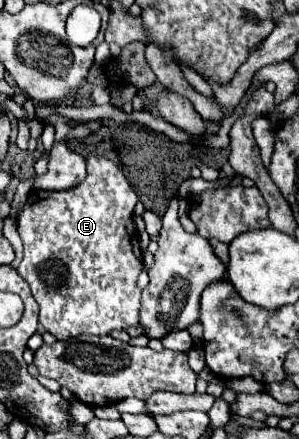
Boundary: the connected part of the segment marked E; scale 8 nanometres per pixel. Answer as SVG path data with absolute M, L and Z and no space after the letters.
M87 155L85 157L87 163L87 177L83 179L83 183L79 183L73 189L67 191L31 191L21 213L17 215L17 231L23 239L23 261L17 267L17 273L29 283L31 293L35 297L35 301L39 303L39 323L51 333L55 335L59 341L61 339L71 339L71 337L79 337L83 333L87 335L109 335L113 331L127 331L133 325L139 325L139 313L141 313L141 289L137 287L137 277L143 269L143 255L139 249L139 235L137 235L137 227L133 223L133 209L137 205L137 195L131 189L129 181L125 179L123 171L119 169L119 165L115 165L113 161L99 157L99 155Z

